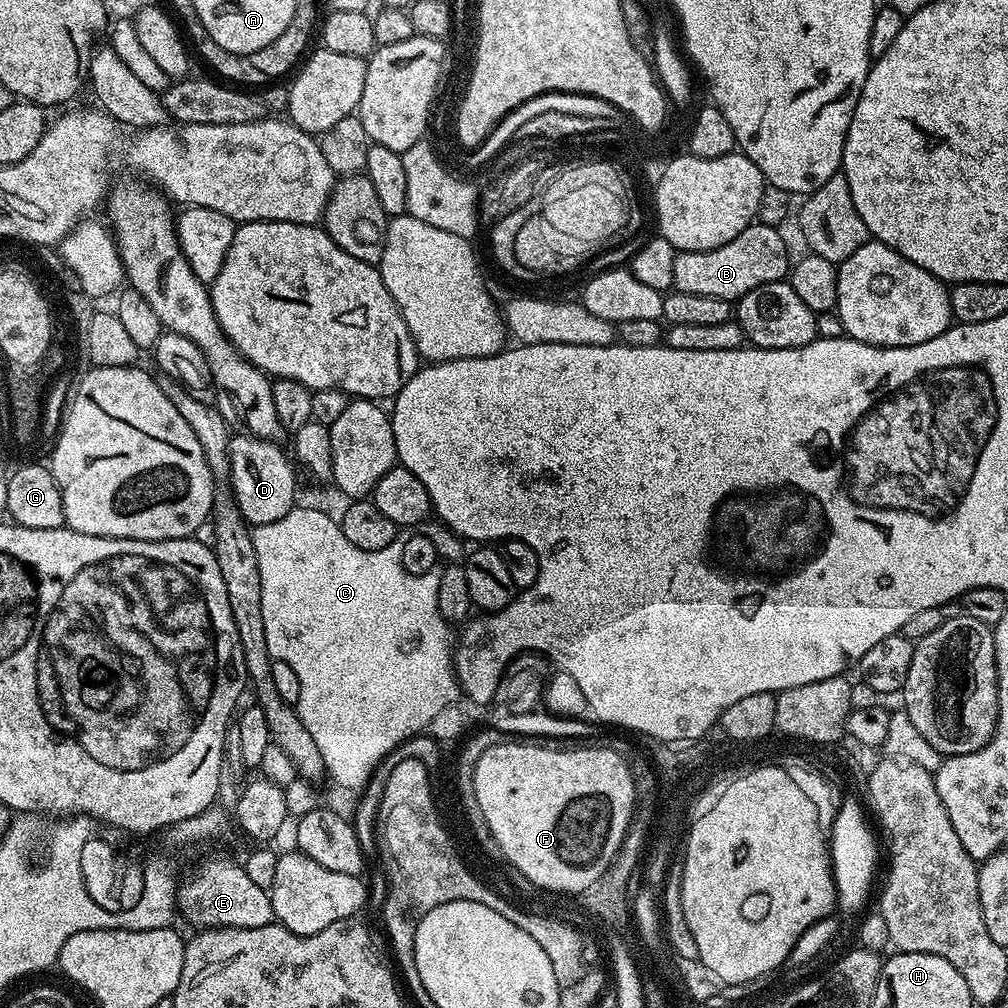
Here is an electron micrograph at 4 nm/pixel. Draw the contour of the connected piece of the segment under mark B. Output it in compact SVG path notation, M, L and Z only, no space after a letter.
M753 222L749 228L742 230L738 238L726 242L726 246L718 246L714 250L701 252L677 252L674 262L674 288L677 292L688 294L710 294L710 298L722 298L733 302L741 300L750 290L758 290L758 286L766 286L775 280L784 280L790 272L788 248L780 237L781 229L771 224Z

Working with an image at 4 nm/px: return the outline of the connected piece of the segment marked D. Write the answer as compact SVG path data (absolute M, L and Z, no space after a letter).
M233 435L229 441L227 479L232 482L231 499L240 512L241 519L248 526L278 522L278 518L286 518L286 514L290 514L290 510L297 507L297 469L289 455L287 458L276 442L262 436L243 435Z

